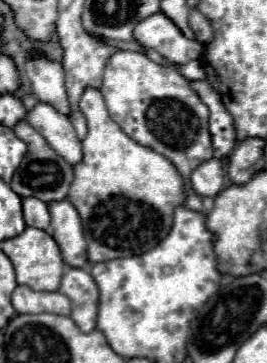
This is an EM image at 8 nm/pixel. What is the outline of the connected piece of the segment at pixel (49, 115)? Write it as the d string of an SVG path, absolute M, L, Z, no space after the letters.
M39 103L33 111L27 113L27 123L33 125L33 129L37 129L51 145L51 149L69 165L75 167L81 163L81 141L77 139L69 117L57 113L51 105Z

